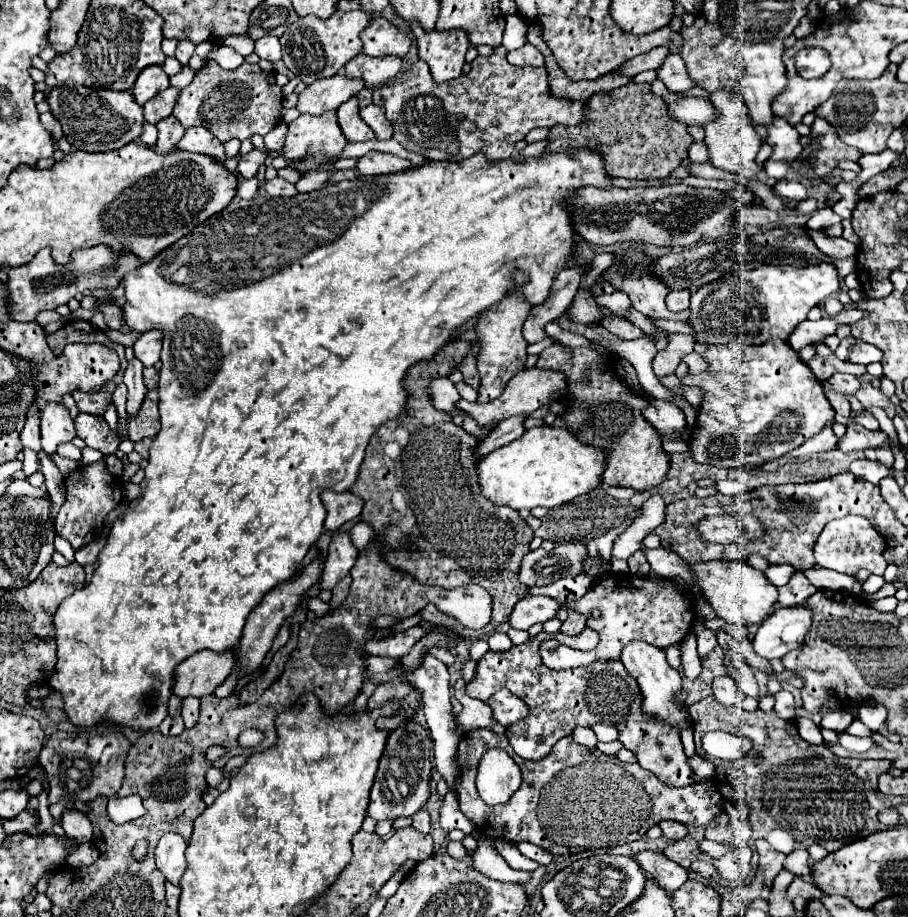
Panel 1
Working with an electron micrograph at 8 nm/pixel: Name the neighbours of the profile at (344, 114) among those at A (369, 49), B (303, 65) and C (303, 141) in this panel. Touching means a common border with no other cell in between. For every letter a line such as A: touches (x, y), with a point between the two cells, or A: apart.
A: apart
B: apart
C: touches (340, 126)

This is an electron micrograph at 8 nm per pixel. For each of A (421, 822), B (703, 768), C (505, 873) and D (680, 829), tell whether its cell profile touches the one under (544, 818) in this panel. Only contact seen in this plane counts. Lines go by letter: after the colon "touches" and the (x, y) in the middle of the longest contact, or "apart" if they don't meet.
A: apart
B: touches (704, 780)
C: touches (488, 836)
D: touches (672, 820)

